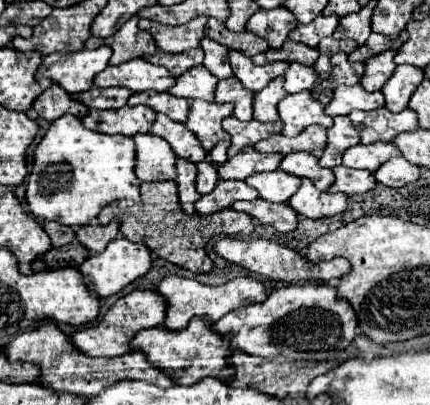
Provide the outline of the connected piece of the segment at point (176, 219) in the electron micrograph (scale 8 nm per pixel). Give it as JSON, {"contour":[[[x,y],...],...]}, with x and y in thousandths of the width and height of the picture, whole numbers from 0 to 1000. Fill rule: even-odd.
{"contour":[[[365,447],[365,452],[333,452],[328,457],[328,501],[309,496],[272,496],[235,516],[226,546],[235,556],[258,551],[272,541],[281,551],[281,575],[291,590],[342,605],[356,625],[365,625],[374,640],[398,644],[402,654],[416,654],[426,664],[440,664],[449,674],[486,674],[495,659],[495,644],[486,640],[477,610],[491,585],[505,580],[584,580],[588,575],[588,541],[570,526],[556,526],[547,516],[519,516],[495,531],[435,531],[412,486],[412,457],[402,447]]]}

